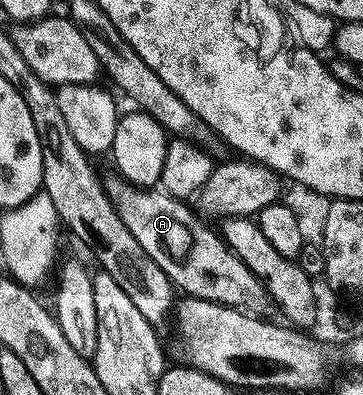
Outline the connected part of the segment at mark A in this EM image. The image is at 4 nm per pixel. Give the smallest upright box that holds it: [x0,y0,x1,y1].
[105,176,276,316]

